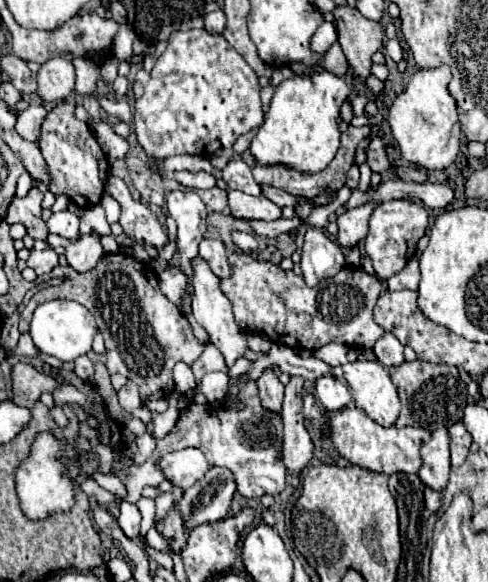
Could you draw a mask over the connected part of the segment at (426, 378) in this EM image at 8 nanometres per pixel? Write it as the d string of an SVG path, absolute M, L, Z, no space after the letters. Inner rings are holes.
M422 360L402 362L392 372L392 382L398 388L398 396L402 402L402 412L396 420L396 426L416 426L426 430L450 428L456 422L462 422L462 414L466 408L466 384L460 380L456 368L452 370L446 364L430 364Z

